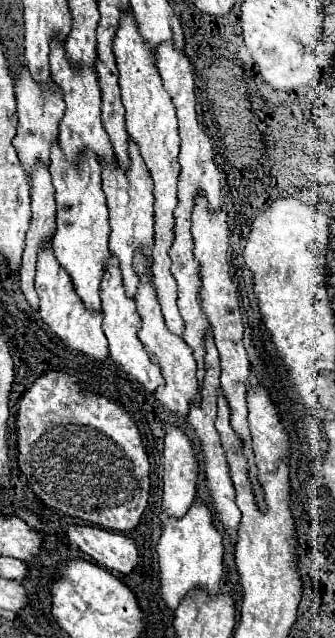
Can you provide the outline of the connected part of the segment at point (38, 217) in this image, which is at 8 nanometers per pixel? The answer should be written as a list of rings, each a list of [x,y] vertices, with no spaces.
[[[38,166],[38,170],[34,170],[30,184],[32,184],[32,220],[26,232],[26,250],[22,254],[20,288],[30,308],[38,310],[38,294],[34,290],[36,260],[38,260],[42,242],[50,240],[50,234],[54,232],[56,206],[54,206],[54,188],[52,188],[50,172],[46,166]]]

